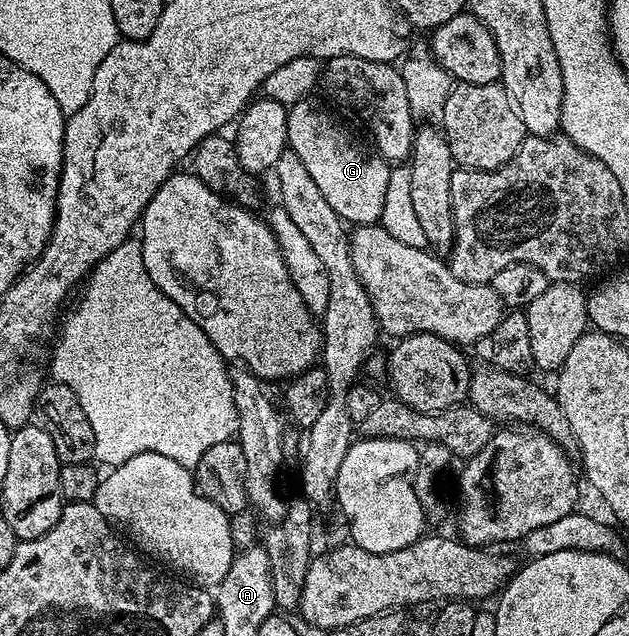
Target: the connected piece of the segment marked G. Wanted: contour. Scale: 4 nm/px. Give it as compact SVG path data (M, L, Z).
M302 101L292 104L288 108L289 120L287 121L287 147L303 161L307 173L311 173L315 185L323 192L327 205L335 209L335 213L349 225L362 223L377 223L383 213L383 201L387 201L387 185L389 184L390 164L382 155L377 154L372 146L364 147L361 143L353 143L353 135L332 115L321 107L316 107L313 101Z

